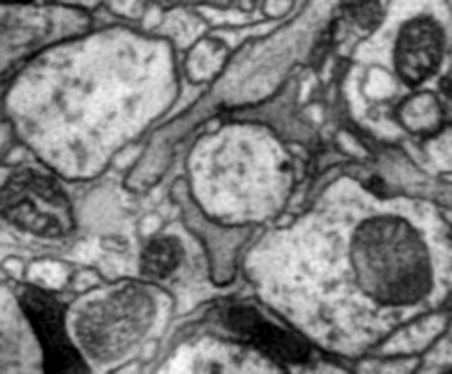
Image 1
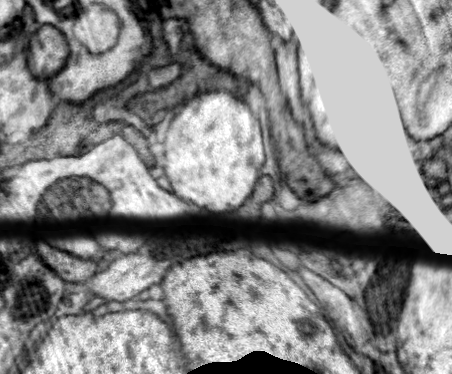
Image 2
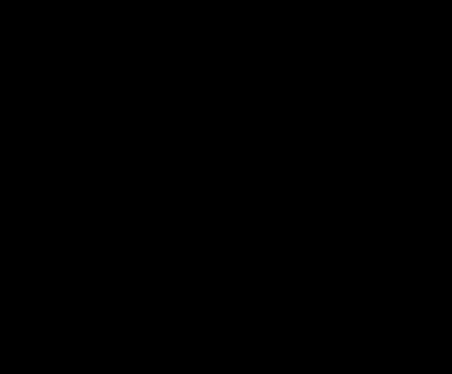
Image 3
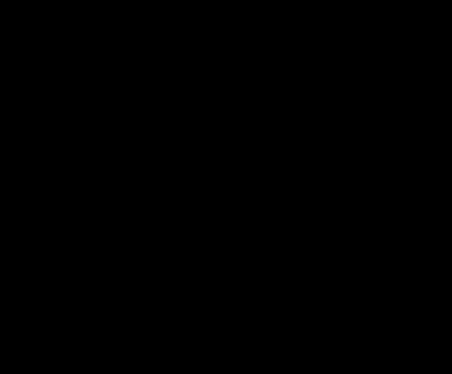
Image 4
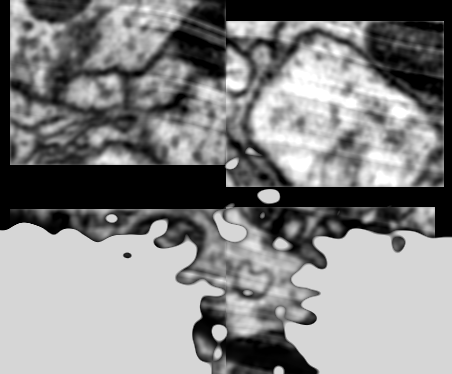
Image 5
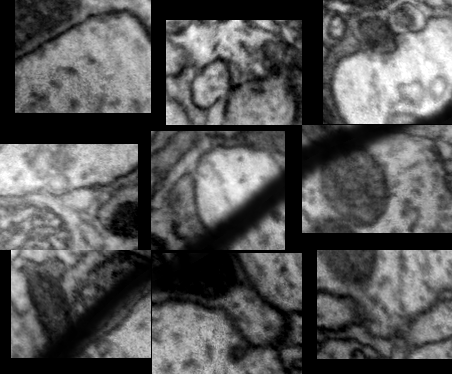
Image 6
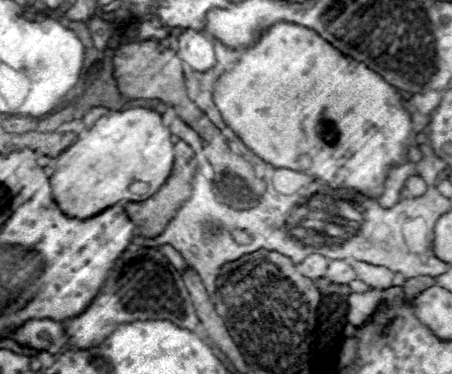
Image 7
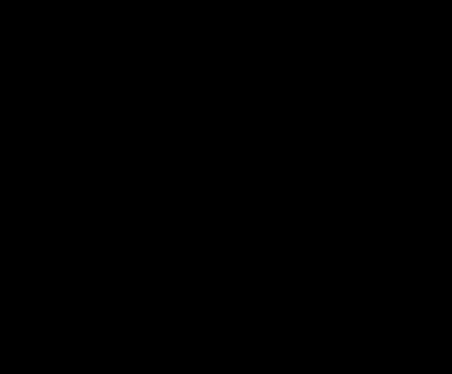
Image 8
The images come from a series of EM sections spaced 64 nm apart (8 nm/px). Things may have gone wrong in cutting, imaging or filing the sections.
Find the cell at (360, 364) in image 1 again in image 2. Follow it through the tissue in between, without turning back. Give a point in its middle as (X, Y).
(68, 267)

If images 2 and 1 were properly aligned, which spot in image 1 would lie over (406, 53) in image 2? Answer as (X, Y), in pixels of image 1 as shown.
(110, 125)

